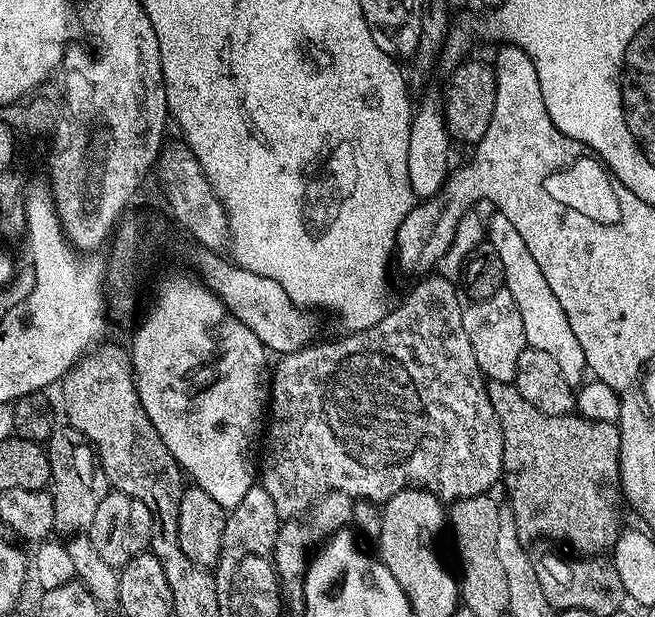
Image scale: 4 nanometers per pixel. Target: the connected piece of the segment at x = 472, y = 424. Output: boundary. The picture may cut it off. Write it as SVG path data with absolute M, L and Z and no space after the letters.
M428 274L417 280L420 281L409 290L408 297L397 308L395 305L386 313L382 322L361 332L341 335L341 340L328 340L325 344L313 342L296 352L281 355L276 360L277 364L275 361L274 371L270 376L272 417L269 420L267 417L266 420L268 449L264 452L264 460L262 456L259 461L258 468L262 473L262 487L266 490L266 494L270 494L274 502L274 510L280 515L281 521L290 520L305 512L326 492L344 492L357 500L383 502L398 494L403 488L425 488L426 491L433 492L440 501L451 502L491 493L493 491L491 488L501 479L504 470L502 430L494 414L494 406L490 406L486 377L480 371L476 355L470 346L470 338L466 338L466 326L462 326L464 308L462 303L460 304L461 297L458 295L457 285L441 274Z

